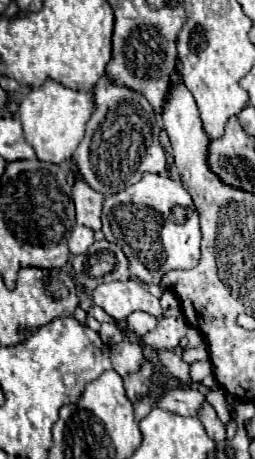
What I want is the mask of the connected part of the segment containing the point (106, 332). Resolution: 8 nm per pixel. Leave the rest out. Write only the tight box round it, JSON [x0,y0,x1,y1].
[100,323,126,345]

